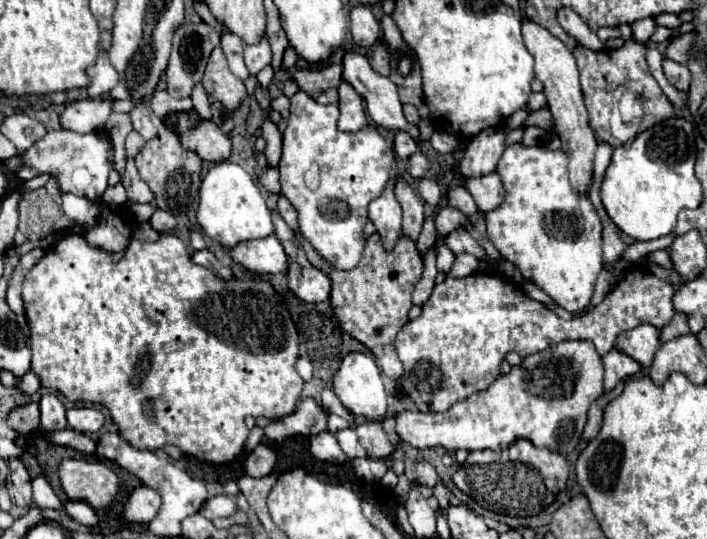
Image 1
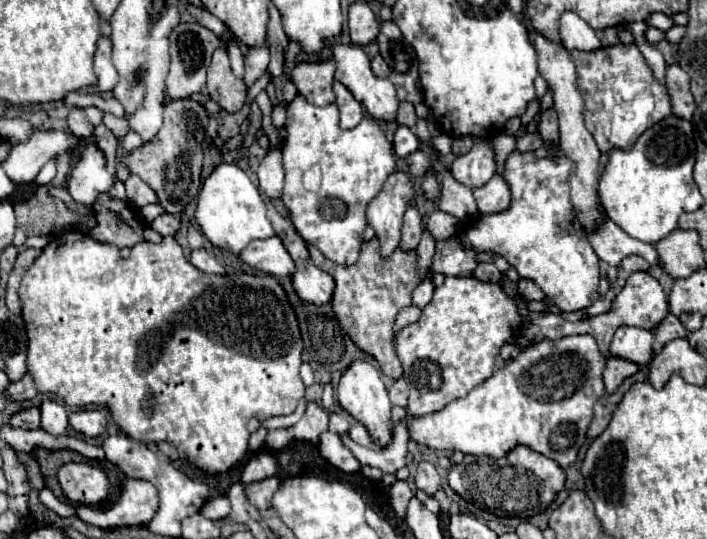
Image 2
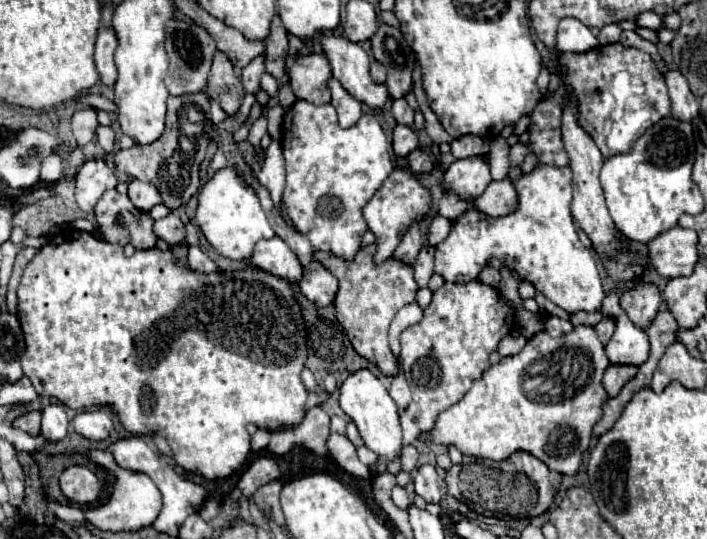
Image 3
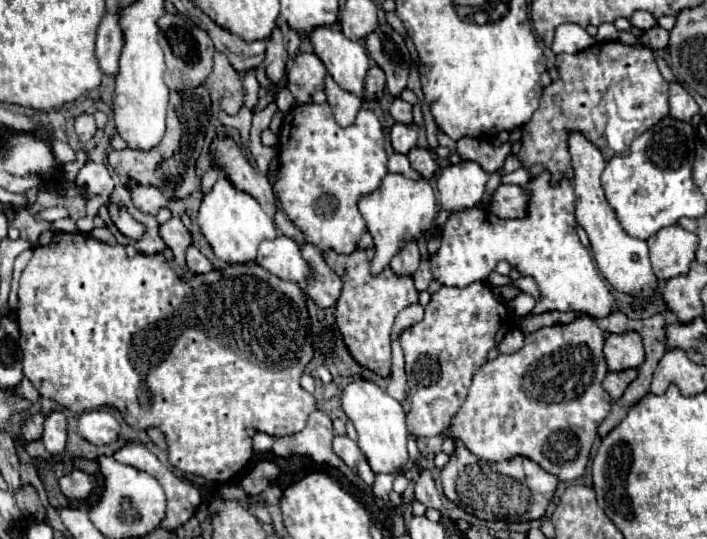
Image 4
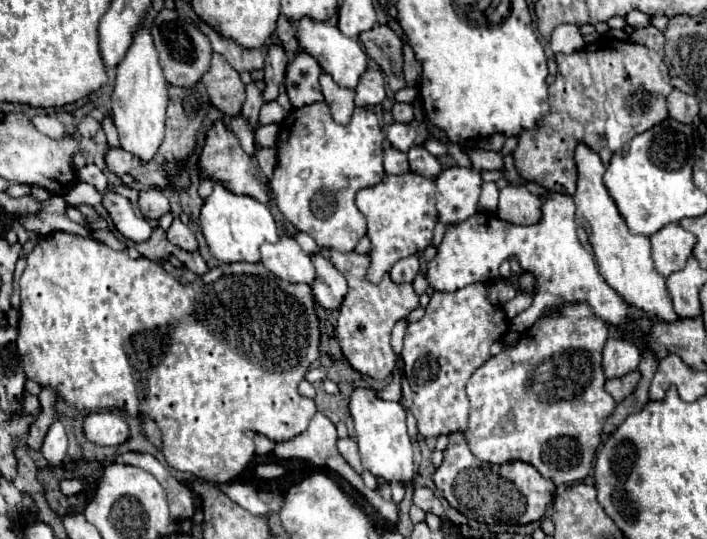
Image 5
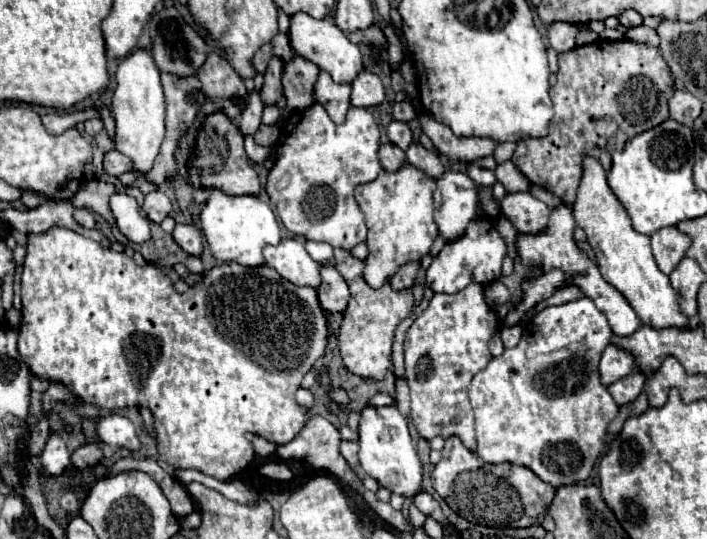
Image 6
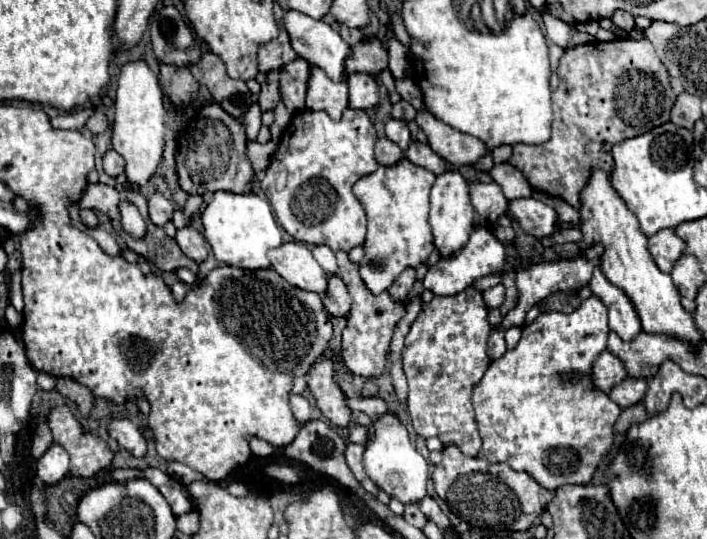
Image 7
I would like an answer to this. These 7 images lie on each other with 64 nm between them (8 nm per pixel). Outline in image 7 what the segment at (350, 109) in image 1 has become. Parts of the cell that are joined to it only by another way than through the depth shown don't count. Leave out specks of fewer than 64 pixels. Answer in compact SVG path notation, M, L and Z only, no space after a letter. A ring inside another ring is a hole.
M310 66L306 108L308 110L324 110L324 112L328 112L330 118L338 120L346 106L348 106L348 84L346 84L346 80L334 82L324 74L322 68Z

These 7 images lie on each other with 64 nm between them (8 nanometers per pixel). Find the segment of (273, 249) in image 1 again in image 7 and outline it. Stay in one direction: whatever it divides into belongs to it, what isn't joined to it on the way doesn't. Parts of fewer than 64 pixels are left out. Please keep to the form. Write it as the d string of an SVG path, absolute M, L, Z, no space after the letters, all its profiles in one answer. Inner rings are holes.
M284 242L268 254L272 268L292 286L316 292L320 296L328 290L328 274L314 260L312 250L304 242Z

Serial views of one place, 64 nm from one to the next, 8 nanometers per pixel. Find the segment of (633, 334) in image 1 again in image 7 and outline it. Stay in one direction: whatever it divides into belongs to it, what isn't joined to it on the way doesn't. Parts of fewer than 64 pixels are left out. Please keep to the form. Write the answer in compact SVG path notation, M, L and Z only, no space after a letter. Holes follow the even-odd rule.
M604 350L594 360L590 374L592 374L592 386L606 394L610 394L610 390L628 376L622 362L616 356L612 356L608 350Z

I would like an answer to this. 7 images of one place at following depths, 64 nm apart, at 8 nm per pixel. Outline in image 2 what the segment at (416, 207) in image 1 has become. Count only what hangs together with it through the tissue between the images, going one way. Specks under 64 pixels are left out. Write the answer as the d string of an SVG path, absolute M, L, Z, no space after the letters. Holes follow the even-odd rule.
M410 206L404 214L404 226L402 226L402 242L400 248L404 252L416 250L420 244L420 236L422 236L422 226L420 226L420 212L416 206Z

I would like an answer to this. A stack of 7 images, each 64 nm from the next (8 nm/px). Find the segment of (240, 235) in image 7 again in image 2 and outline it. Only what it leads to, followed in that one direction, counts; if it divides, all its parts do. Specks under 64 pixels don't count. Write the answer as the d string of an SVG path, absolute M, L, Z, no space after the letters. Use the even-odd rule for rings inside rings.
M222 162L220 166L216 166L214 172L204 182L200 196L198 196L196 220L198 220L204 236L216 248L228 250L236 256L252 240L262 240L262 238L274 236L272 224L266 218L266 206L262 202L260 190L252 184L248 174L232 162Z

